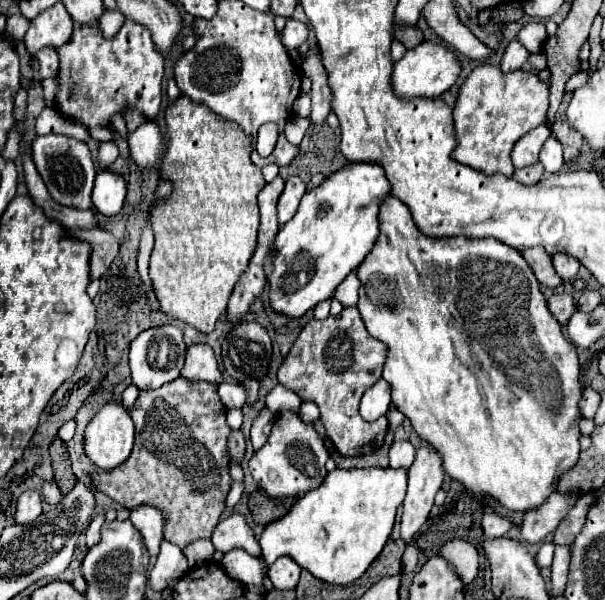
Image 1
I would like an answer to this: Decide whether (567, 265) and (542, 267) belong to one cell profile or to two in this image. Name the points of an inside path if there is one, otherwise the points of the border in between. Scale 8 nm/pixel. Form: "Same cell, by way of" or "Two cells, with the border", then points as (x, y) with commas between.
Two cells, with the border (552, 256), (554, 269), (556, 270), (558, 277), (560, 277), (560, 279), (563, 282)

